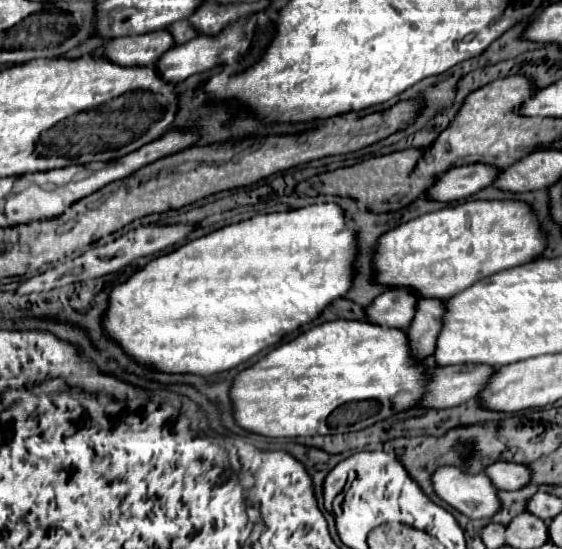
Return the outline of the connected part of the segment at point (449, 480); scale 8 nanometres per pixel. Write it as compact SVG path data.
M440 466L432 482L436 494L468 518L492 518L502 508L498 488L486 474L472 476L456 466Z

